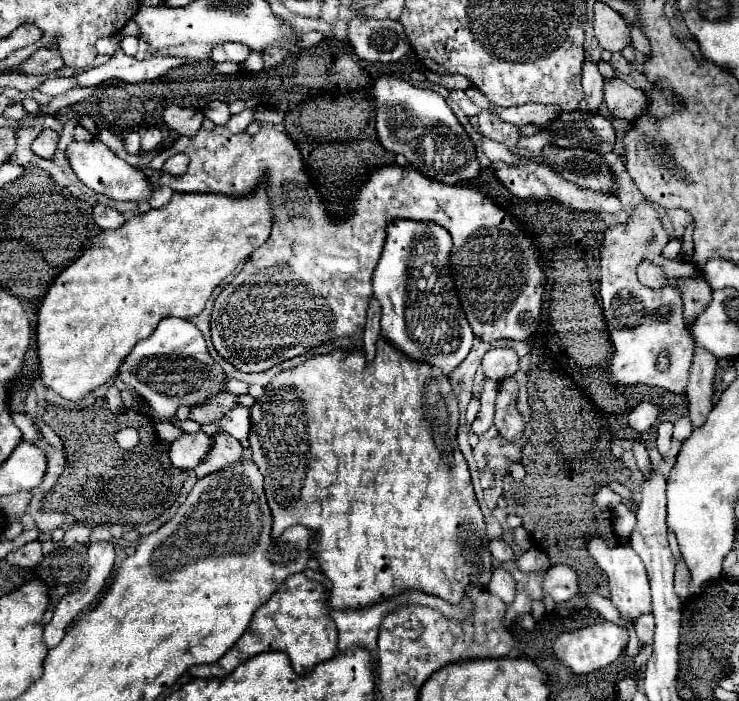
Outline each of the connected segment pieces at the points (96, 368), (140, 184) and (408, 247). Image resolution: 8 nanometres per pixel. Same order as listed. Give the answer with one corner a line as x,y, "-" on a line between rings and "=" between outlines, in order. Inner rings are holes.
257,188
251,196
247,198
231,198
231,196
223,196
223,194
179,194
175,192
169,206
165,206
163,210
149,210
145,214
133,216
131,220
125,222
125,226
111,230
111,232
101,232
99,236
95,236
95,244
87,246
83,250
83,254
69,264
49,286
47,294
43,296
39,310
37,310
37,354
39,354
39,378
43,382
45,388
51,388
53,392
57,392
59,396
63,396
65,400
77,402
81,398
85,398
87,394
91,394
95,388
103,386
107,380
115,378
119,372
119,366
123,364
123,358
127,358
127,354
131,352
131,346
135,346
135,342
149,338
151,332
155,330
155,326
161,322
161,318
165,316
177,316
177,318
193,318
197,316
203,308
205,302
209,300
211,292
237,268
237,264
248,259
251,253
259,248
271,232
271,206
267,200
267,192
265,188
=
91,140
91,142
71,142
67,146
67,158
73,164
73,170
79,178
87,182
91,190
97,194
103,194
111,200
129,200
129,202
141,202
149,200
149,178
143,174
141,168
127,164
123,158
119,158
113,150
109,150
103,142
=
391,220
387,226
387,242
383,246
381,260
373,272
373,296
381,304
381,336
407,358
437,366
443,374
451,374
467,358
473,346
471,326
459,306
459,298
449,276
449,252
451,236
445,228
433,222

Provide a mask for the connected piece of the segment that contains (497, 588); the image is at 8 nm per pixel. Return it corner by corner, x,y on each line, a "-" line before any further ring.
495,570
495,574
493,574
493,578
491,578
491,584
487,586
487,590
491,592
491,594
495,594
495,596
499,596
505,604
507,602
511,602
513,600
513,596
515,596
515,582
513,582
513,578
511,578
511,574
507,572
507,570

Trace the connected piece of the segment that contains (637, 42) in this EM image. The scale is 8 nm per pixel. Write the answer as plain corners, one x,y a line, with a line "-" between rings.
629,23
626,24
630,30
632,46
634,49
648,56
651,50
647,38
638,27
635,27

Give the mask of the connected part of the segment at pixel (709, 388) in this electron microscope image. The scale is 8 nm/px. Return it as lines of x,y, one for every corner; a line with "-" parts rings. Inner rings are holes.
695,344
695,358
691,366
687,400
689,400
689,416
693,426
701,426
713,406
713,378
715,378
717,358

